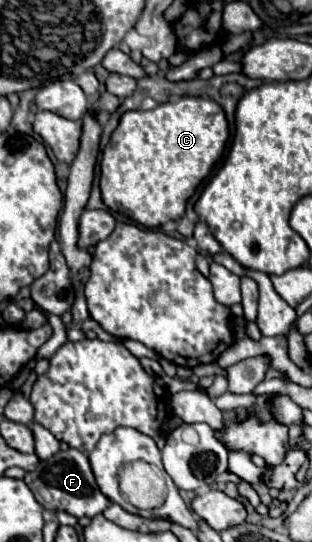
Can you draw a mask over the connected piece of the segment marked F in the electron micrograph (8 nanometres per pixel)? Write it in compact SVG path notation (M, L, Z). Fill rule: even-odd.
M69 448L67 452L57 452L53 458L39 462L35 472L27 472L25 474L25 484L31 488L31 492L35 494L37 502L41 502L47 510L65 510L75 518L93 518L110 505L110 501L103 492L97 488L97 482L93 478L93 470L89 466L89 460L83 452ZM49 492L49 500L45 500L43 494Z

